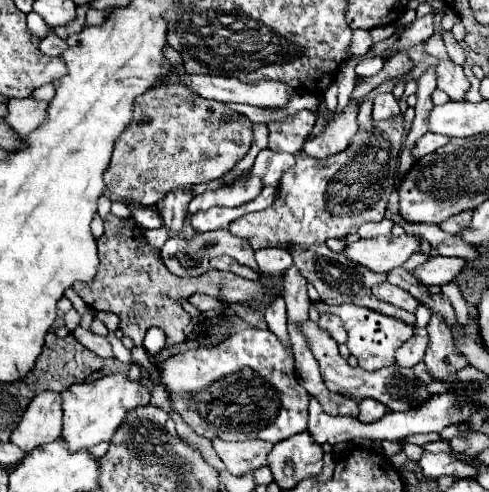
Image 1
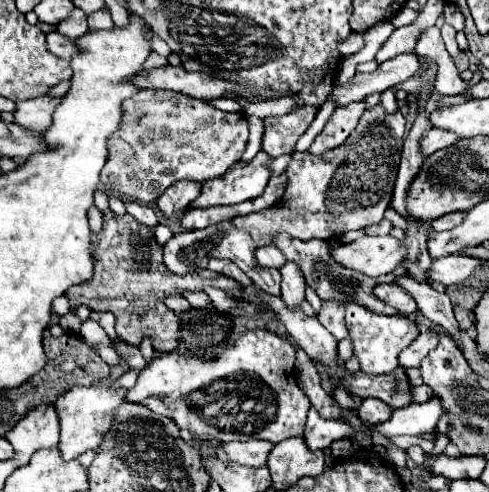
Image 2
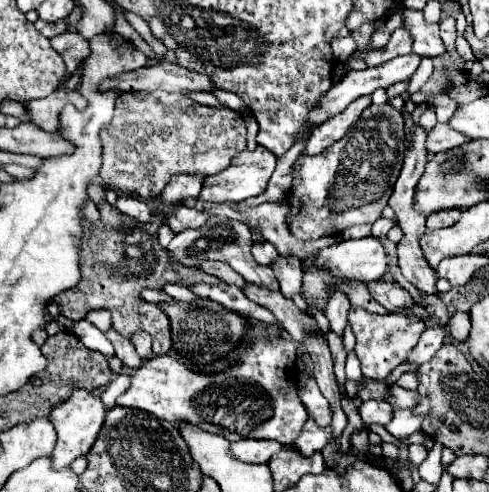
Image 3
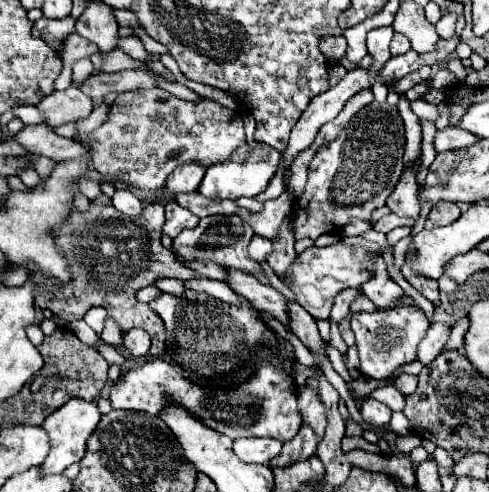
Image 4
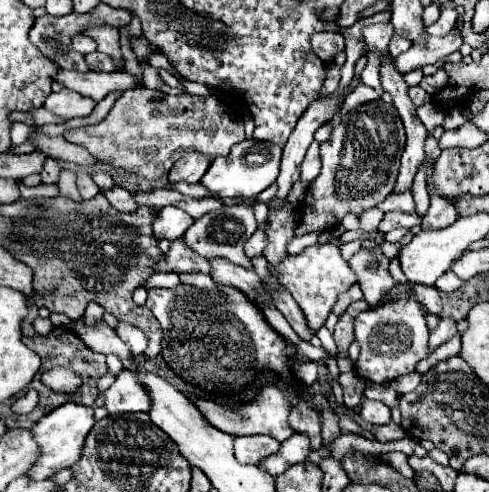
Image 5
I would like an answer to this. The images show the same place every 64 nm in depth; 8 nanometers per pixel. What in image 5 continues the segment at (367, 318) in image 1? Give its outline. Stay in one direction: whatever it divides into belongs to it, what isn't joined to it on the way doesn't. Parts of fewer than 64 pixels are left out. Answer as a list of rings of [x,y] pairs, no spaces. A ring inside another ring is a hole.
[[[414,298],[386,300],[360,312],[354,320],[354,336],[360,342],[360,358],[354,372],[368,382],[392,382],[414,372],[416,364],[428,356],[428,328],[424,310]]]

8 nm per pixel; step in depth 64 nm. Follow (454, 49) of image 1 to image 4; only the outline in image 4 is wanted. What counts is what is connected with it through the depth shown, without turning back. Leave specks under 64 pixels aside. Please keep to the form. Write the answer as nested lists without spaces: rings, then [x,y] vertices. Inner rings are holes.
[[[444,12],[444,16],[434,24],[438,36],[444,40],[448,40],[454,34],[454,26],[456,26],[456,14],[454,12]]]

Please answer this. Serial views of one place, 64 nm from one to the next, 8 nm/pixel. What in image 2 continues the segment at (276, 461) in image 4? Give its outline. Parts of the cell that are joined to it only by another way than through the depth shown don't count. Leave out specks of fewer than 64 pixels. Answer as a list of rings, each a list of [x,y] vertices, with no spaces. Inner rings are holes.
[[[310,408],[308,422],[306,422],[306,428],[304,428],[304,440],[306,440],[306,446],[310,450],[324,450],[334,440],[350,438],[352,432],[354,432],[354,428],[348,422],[324,420],[322,416],[316,416],[314,408]]]

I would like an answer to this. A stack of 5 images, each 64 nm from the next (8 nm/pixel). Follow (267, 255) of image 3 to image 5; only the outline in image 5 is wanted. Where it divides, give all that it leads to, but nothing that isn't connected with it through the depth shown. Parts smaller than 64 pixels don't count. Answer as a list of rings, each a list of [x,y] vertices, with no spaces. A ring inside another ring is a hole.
[[[258,228],[246,242],[244,242],[244,252],[246,256],[260,256],[262,250],[266,246],[266,232],[262,228]]]

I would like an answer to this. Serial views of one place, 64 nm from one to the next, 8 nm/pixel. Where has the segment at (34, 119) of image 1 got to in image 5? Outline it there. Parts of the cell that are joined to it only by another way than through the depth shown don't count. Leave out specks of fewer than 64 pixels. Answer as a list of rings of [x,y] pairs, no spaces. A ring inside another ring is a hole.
[[[68,90],[52,92],[44,102],[44,108],[48,108],[50,112],[54,112],[56,116],[60,116],[64,120],[88,116],[94,106],[96,106],[96,102],[92,98],[86,98],[78,92],[68,92]]]

